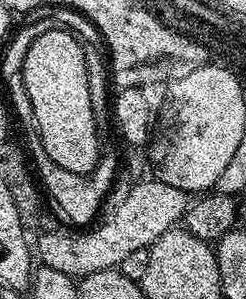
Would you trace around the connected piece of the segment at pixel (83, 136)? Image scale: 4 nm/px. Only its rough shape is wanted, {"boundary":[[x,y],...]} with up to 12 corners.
{"boundary":[[42,29],[24,87],[44,151],[98,168],[98,121],[82,41]]}

